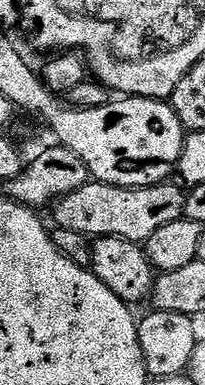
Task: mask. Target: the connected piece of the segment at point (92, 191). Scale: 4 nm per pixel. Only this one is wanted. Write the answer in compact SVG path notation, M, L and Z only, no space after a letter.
M90 180L79 192L71 192L52 203L52 225L67 228L67 232L79 232L83 237L126 238L144 244L159 228L185 217L186 191L180 185L172 186L166 180L158 186L112 186L106 182Z

